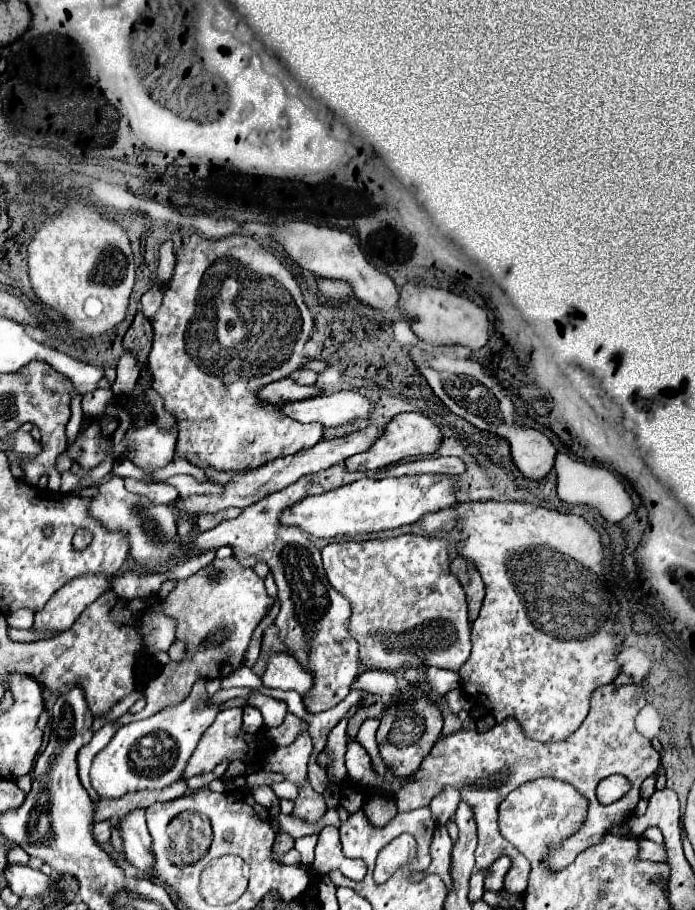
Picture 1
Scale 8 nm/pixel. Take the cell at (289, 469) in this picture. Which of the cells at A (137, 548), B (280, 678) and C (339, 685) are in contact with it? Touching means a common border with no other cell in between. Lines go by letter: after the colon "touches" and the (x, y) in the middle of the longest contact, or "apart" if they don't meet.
A: touches (174, 510)
B: apart
C: touches (278, 491)

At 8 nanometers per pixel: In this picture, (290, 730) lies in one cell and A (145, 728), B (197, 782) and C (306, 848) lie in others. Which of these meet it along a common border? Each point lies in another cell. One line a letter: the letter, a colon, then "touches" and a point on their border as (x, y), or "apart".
A: touches (197, 744)
B: touches (208, 771)
C: apart

